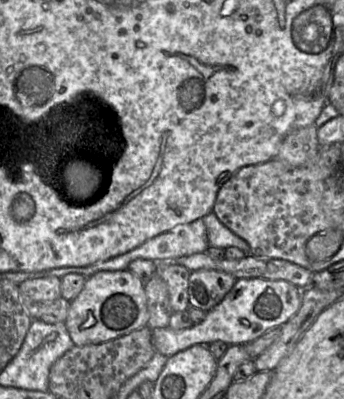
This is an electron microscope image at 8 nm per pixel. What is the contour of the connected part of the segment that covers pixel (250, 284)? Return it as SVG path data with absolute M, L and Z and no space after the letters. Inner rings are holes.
M240 278L224 299L207 312L201 323L182 330L170 327L151 330L153 346L157 352L171 357L193 345L210 345L215 341L223 341L228 345L246 345L268 330L289 321L301 307L302 298L302 290L285 280Z

